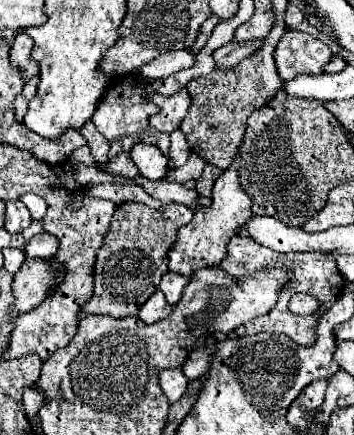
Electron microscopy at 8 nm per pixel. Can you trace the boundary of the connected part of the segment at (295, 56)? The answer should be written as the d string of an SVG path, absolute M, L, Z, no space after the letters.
M289 30L277 44L275 64L281 80L291 80L299 74L319 74L331 60L333 50L319 38Z

